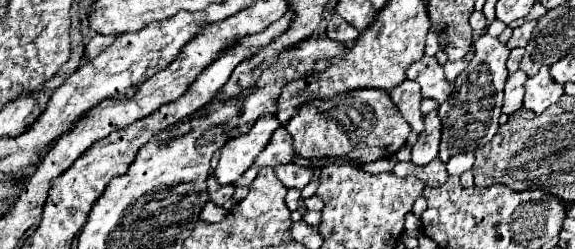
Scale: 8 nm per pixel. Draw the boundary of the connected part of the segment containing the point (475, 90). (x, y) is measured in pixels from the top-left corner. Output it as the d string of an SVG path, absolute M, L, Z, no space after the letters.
M483 35L473 43L475 55L469 65L455 79L455 87L451 97L437 109L437 117L443 125L439 159L447 163L453 155L475 151L487 143L491 143L493 135L499 129L499 115L503 103L503 85L507 81L505 61L509 57L509 49L495 37Z

